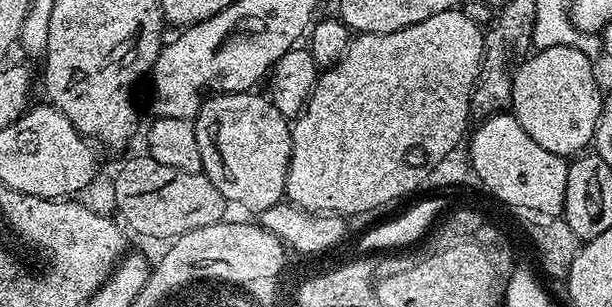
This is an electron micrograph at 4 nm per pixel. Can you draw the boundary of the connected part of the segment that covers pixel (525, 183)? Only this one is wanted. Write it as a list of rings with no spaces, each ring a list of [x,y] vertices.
[[[510,114],[488,116],[471,136],[470,171],[483,175],[490,188],[502,197],[508,209],[521,206],[537,210],[546,216],[562,217],[565,206],[565,182],[568,161],[557,154],[549,154],[521,130],[521,122]]]

